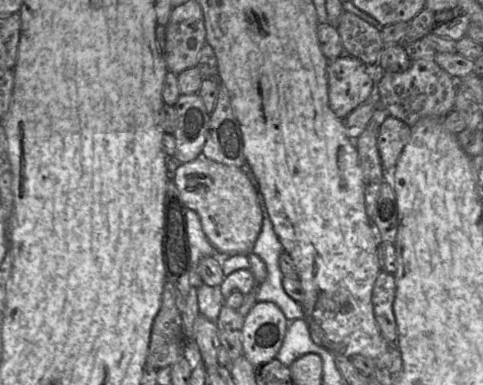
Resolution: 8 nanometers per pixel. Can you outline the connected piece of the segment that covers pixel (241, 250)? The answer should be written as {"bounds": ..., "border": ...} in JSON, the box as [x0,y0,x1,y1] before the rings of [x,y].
{"bounds":[172,154,263,256],"border":[[[200,154],[193,161],[180,164],[172,180],[183,205],[197,213],[205,236],[222,256],[252,253],[263,217],[255,190],[242,169],[214,162]]]}

